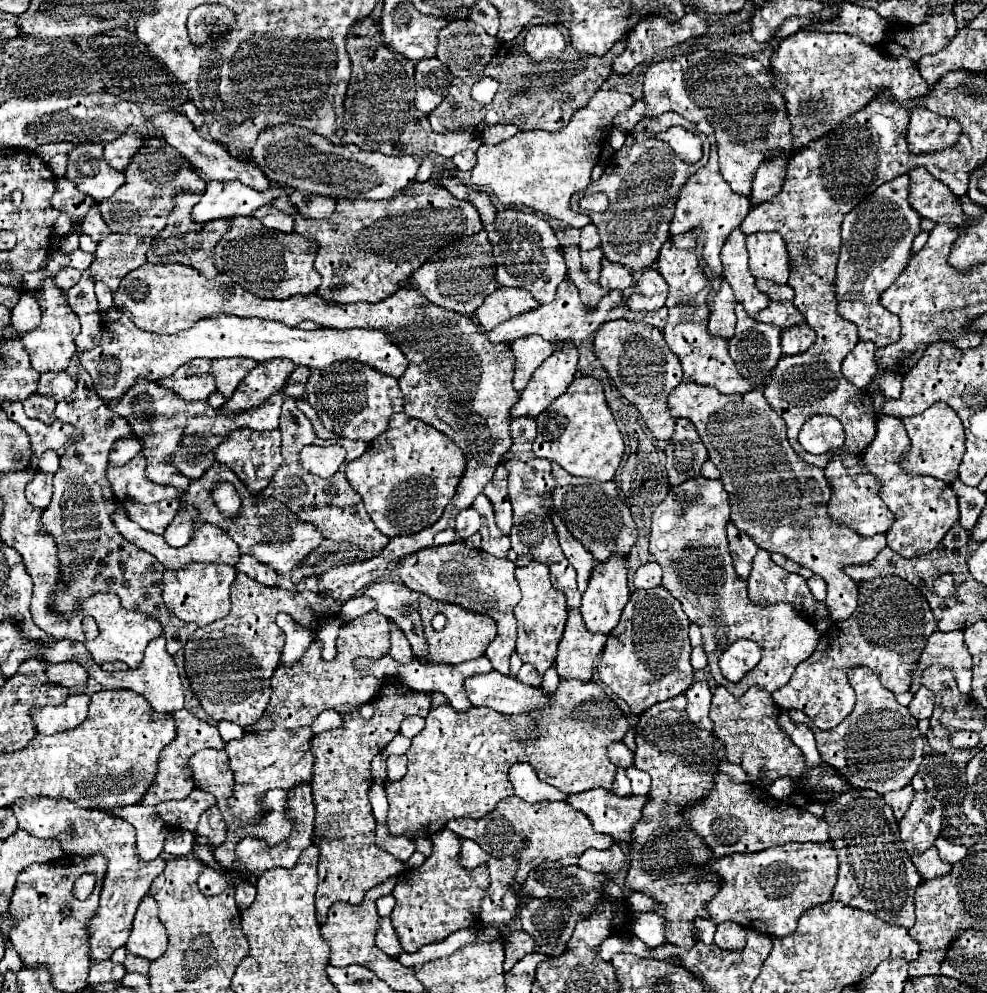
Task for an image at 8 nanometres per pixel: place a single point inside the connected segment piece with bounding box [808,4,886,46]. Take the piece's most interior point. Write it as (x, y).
(865, 23)

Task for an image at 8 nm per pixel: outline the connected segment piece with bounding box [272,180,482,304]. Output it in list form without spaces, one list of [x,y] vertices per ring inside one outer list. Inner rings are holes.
[[[432,180],[416,184],[412,194],[394,194],[386,200],[338,200],[336,210],[330,218],[322,220],[304,220],[294,206],[290,204],[286,194],[280,194],[272,202],[276,208],[292,214],[296,224],[294,230],[306,238],[312,238],[318,244],[318,254],[314,268],[322,276],[322,284],[318,288],[318,296],[328,302],[380,302],[382,298],[392,296],[398,290],[398,284],[408,280],[416,268],[420,268],[436,250],[450,244],[460,236],[472,236],[482,230],[480,216],[470,202],[454,198],[446,188],[434,184]]]

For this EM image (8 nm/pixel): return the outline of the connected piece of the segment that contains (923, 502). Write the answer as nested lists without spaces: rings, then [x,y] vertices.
[[[880,416],[874,442],[866,448],[864,462],[870,474],[882,482],[882,500],[896,514],[894,526],[888,530],[888,546],[904,558],[918,558],[932,552],[944,534],[958,522],[958,502],[954,490],[932,476],[914,476],[898,466],[900,458],[911,448],[907,432],[896,416]]]

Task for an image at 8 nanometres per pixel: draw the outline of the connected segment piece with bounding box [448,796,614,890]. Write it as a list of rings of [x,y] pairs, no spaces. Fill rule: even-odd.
[[[518,796],[504,798],[498,802],[496,810],[480,820],[464,820],[456,818],[448,822],[448,830],[458,834],[460,838],[470,838],[480,844],[480,848],[494,858],[516,856],[518,870],[512,880],[512,890],[518,890],[522,882],[526,882],[528,874],[542,862],[562,862],[564,866],[578,864],[578,858],[588,850],[606,850],[614,844],[608,834],[598,834],[592,828],[592,822],[586,814],[574,810],[566,800],[564,802],[538,802],[528,804]]]

